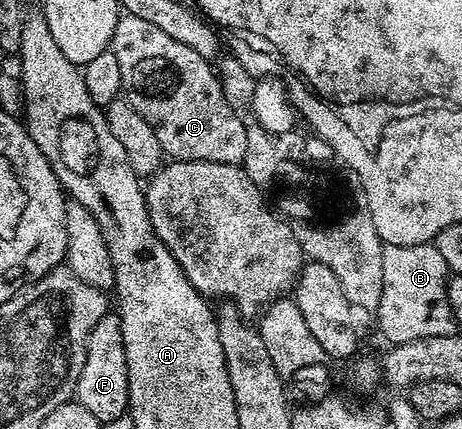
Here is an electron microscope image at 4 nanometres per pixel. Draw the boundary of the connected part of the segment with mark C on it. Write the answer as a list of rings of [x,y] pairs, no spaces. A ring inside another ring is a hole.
[[[130,16],[120,17],[110,50],[121,64],[122,93],[129,105],[157,132],[157,140],[168,159],[180,162],[216,162],[240,165],[247,151],[245,124],[233,112],[229,100],[225,100],[222,81],[212,63],[203,59],[190,47],[173,40],[148,20]]]

